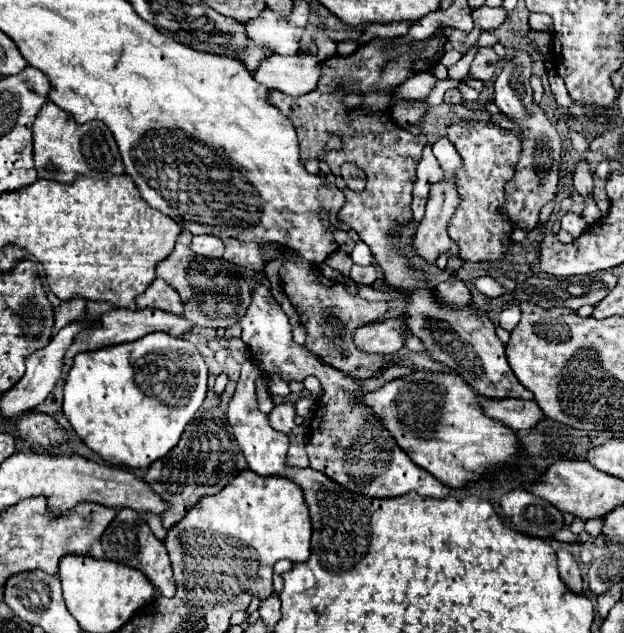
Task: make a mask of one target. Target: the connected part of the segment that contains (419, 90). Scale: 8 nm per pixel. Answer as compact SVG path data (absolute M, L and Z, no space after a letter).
M422 72L422 74L412 76L410 80L406 80L406 82L402 84L402 88L396 90L396 100L392 100L392 106L394 106L398 100L408 100L408 98L416 100L416 98L422 98L422 96L426 98L426 96L430 94L430 90L434 88L436 82L438 82L438 80L436 80L432 74L428 74L428 72Z

